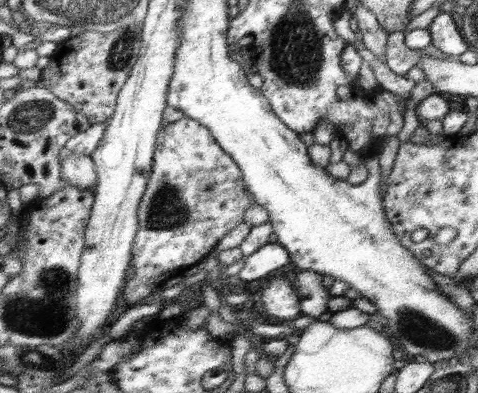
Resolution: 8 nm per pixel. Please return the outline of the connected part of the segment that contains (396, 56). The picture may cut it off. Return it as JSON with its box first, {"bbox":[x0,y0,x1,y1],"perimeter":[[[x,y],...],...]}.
{"bbox":[385,32,457,75],"perimeter":[[[399,32],[394,34],[388,34],[387,40],[387,53],[385,54],[386,64],[389,69],[393,70],[397,75],[405,75],[411,67],[417,65],[421,56],[437,56],[439,58],[451,58],[457,59],[455,56],[447,55],[443,53],[441,49],[431,44],[427,49],[423,51],[415,51],[415,49],[409,49],[403,41],[404,35]]]}

